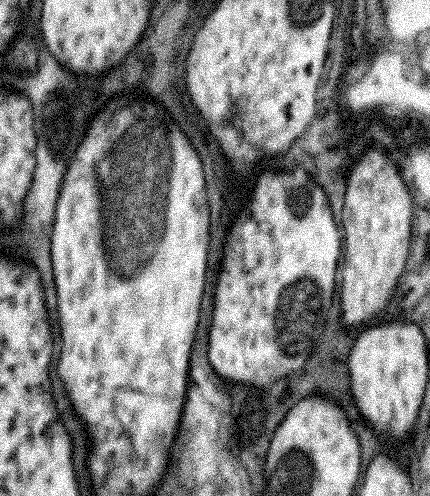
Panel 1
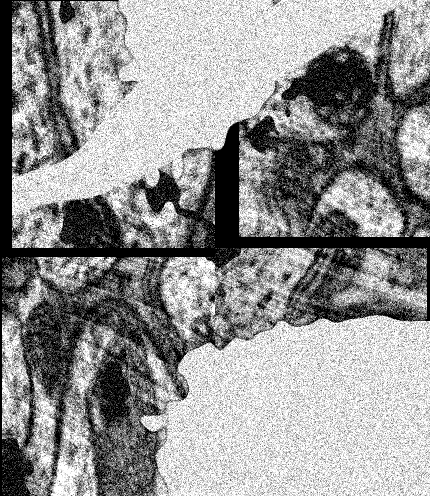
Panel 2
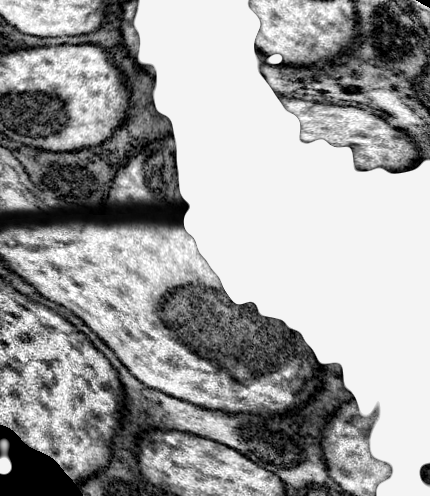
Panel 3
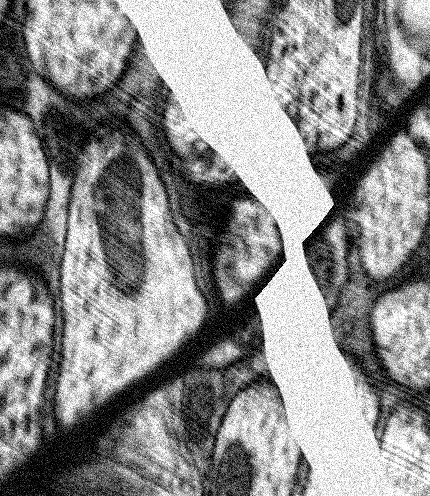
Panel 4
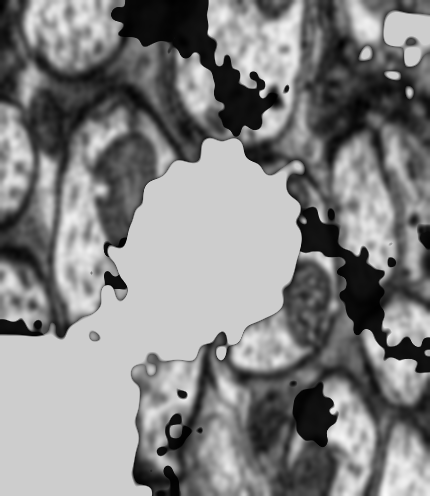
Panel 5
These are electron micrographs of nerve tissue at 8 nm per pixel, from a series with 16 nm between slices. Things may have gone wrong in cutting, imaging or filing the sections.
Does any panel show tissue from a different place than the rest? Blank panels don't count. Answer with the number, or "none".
none

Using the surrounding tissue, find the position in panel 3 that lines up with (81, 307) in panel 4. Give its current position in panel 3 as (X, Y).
(126, 341)

